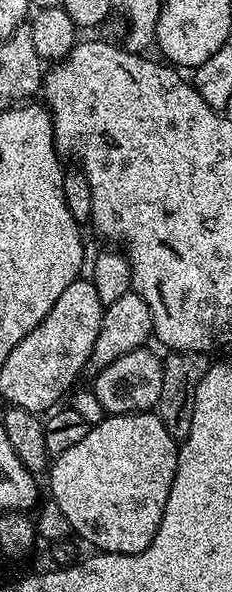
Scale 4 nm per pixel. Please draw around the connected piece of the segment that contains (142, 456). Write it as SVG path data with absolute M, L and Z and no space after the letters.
M139 411L129 415L108 415L100 424L89 426L86 437L82 437L82 441L78 441L78 445L66 449L66 453L57 455L51 460L46 478L48 478L49 485L52 486L51 502L58 505L58 509L66 517L66 521L70 521L73 532L77 536L81 535L92 546L92 549L110 555L137 555L142 553L142 549L146 549L152 544L154 533L158 533L158 525L162 521L162 513L166 509L166 501L170 497L170 485L174 481L177 465L178 441L174 437L170 437L170 433L166 433L166 425L162 425L159 415L152 411Z

